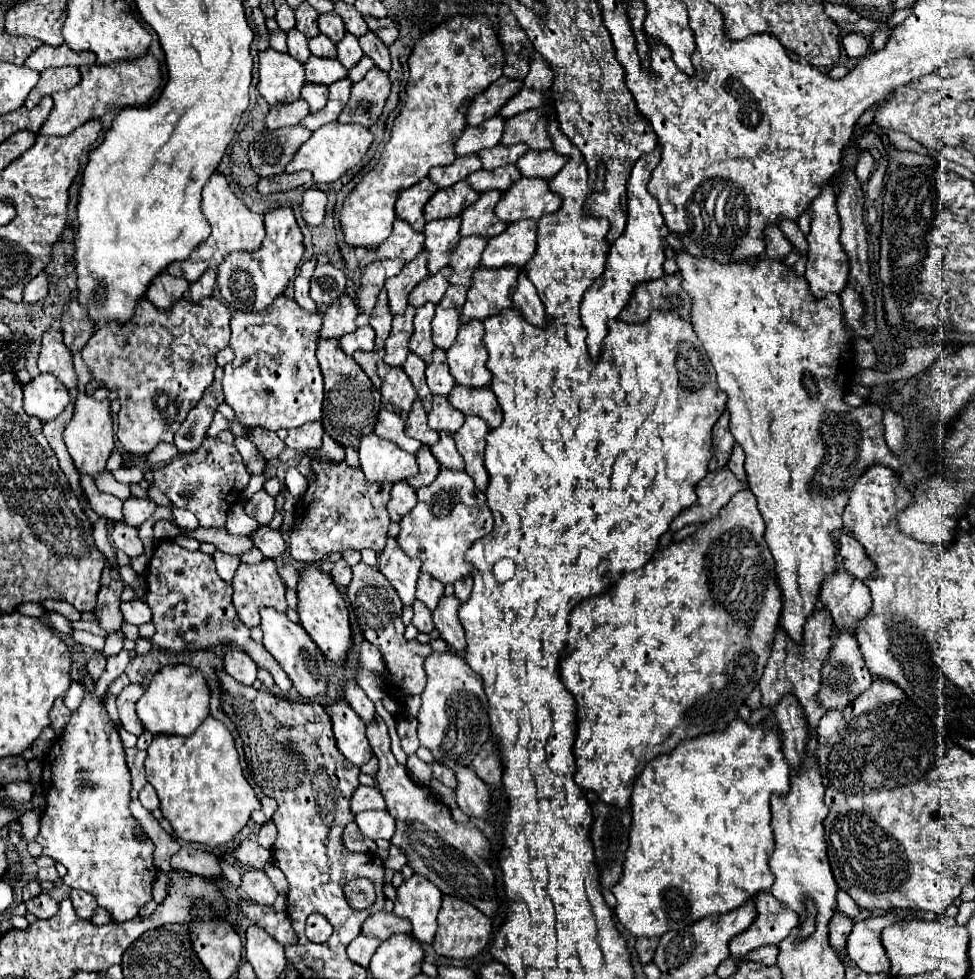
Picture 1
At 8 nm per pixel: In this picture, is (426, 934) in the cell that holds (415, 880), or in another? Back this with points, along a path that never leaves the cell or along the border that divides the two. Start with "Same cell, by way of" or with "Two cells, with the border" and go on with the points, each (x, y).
Same cell, by way of (409, 913), (417, 923), (424, 933)

